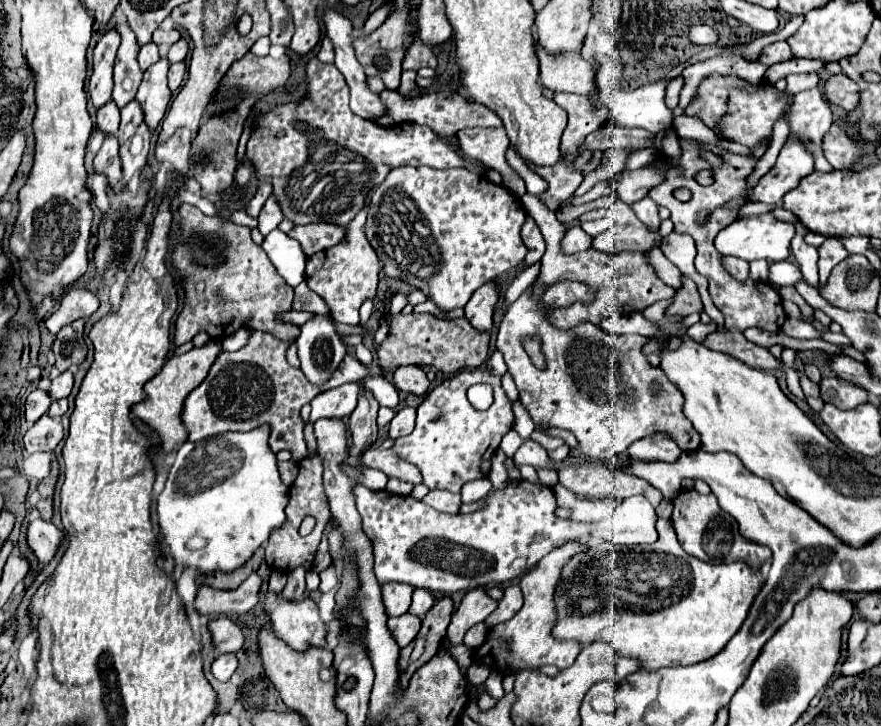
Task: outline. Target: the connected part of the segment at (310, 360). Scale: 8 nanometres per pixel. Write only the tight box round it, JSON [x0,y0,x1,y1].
[295,315,345,387]

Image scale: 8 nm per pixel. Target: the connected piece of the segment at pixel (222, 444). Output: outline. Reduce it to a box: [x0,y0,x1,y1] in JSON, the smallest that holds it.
[157,427,289,575]

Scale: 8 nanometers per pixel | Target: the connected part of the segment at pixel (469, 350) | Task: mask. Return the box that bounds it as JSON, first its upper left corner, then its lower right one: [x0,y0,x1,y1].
[377,313,489,373]

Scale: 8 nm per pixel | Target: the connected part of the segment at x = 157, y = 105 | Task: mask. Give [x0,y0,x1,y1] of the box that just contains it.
[135,57,171,129]

